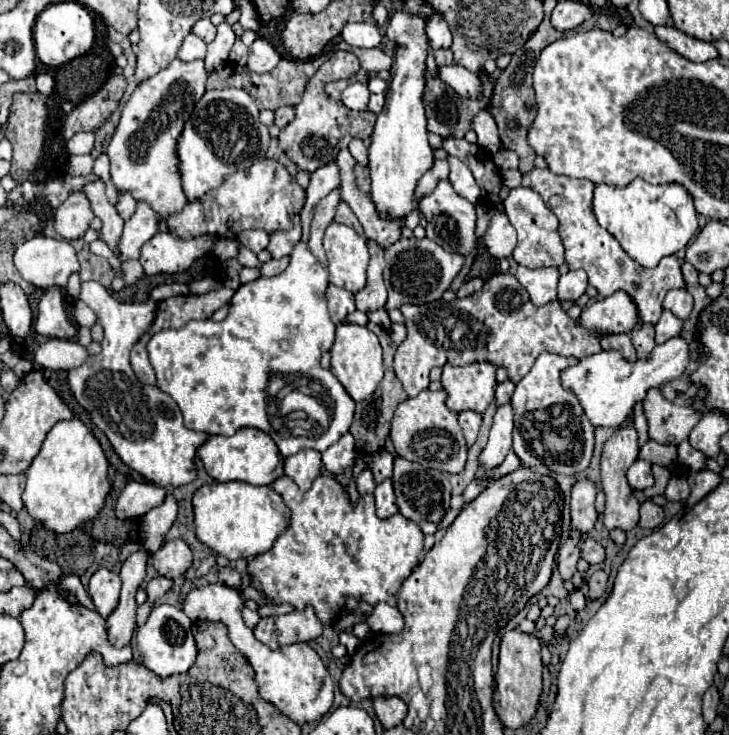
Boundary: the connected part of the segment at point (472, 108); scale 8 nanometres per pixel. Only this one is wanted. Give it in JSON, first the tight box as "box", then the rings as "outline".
{"box":[423,71,495,139],"outline":[[[479,71],[477,77],[479,77],[481,83],[483,83],[483,93],[481,93],[481,97],[475,97],[475,99],[473,99],[473,97],[459,97],[447,83],[443,83],[443,81],[437,79],[437,77],[427,79],[427,83],[425,83],[425,93],[423,93],[423,105],[427,105],[427,107],[425,107],[425,111],[427,111],[427,129],[429,129],[431,133],[441,135],[443,139],[447,139],[447,137],[457,137],[457,139],[461,139],[461,137],[469,131],[471,119],[473,119],[481,109],[487,109],[487,107],[489,107],[491,97],[493,97],[495,79],[493,79],[489,73],[485,73],[485,71]]]}

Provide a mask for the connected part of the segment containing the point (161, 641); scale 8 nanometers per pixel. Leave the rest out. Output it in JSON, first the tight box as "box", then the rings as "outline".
{"box":[135,605,197,677],"outline":[[[155,605],[149,619],[141,627],[137,627],[135,639],[137,639],[137,651],[141,663],[159,677],[187,673],[189,667],[195,663],[197,647],[191,635],[191,619],[183,613],[181,607]]]}

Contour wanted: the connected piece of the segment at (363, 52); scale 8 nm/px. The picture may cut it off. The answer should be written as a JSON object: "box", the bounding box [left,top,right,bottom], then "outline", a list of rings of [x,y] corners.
{"box":[351,49,393,77],"outline":[[[351,49],[359,57],[359,61],[371,61],[371,77],[383,69],[391,69],[393,59],[381,49]]]}

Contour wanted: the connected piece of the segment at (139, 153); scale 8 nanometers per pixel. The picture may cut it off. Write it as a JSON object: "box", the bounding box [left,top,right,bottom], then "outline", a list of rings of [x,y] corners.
{"box":[107,59,207,219],"outline":[[[173,59],[167,69],[137,85],[121,111],[121,121],[107,147],[115,187],[129,191],[137,201],[147,201],[161,215],[161,219],[181,211],[187,205],[181,189],[175,145],[185,121],[193,113],[195,103],[205,93],[205,81],[207,71],[203,61],[183,63],[181,59]]]}

